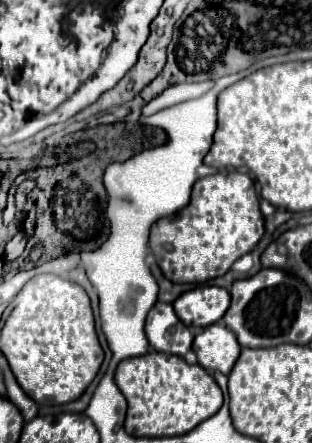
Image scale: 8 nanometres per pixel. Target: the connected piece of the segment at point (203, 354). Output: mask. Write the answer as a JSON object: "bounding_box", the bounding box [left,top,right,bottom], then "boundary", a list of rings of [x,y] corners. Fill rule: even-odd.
{"bounding_box":[192,323,240,375],"boundary":[[[214,323],[194,337],[192,351],[206,371],[228,375],[240,355],[240,343],[224,323]]]}

